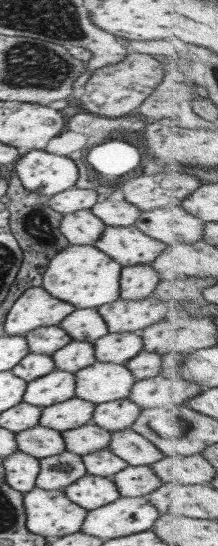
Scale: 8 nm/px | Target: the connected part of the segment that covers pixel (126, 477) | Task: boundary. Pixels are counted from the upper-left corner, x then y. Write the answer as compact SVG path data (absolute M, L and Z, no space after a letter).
M127 465L110 478L114 481L119 496L122 497L144 497L162 483L149 465Z

